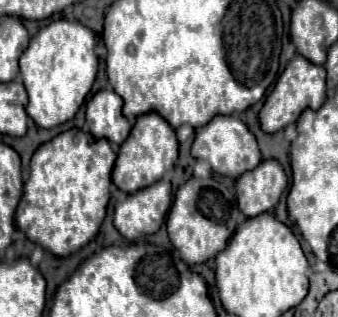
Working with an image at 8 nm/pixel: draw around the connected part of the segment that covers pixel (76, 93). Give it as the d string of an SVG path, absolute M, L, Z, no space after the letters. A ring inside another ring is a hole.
M57 19L39 29L19 59L23 85L29 93L27 115L45 129L75 117L93 87L99 59L95 55L95 35L79 21Z

